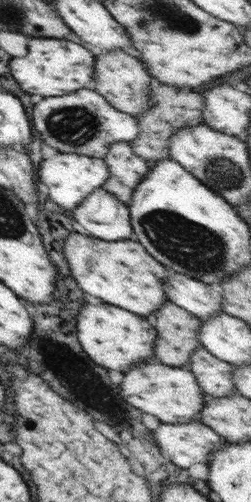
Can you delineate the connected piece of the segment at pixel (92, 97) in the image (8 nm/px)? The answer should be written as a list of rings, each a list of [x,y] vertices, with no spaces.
[[[78,89],[68,95],[43,98],[34,104],[32,123],[44,143],[59,152],[100,159],[104,159],[110,145],[120,141],[130,143],[140,135],[137,119],[110,105],[95,89]]]

